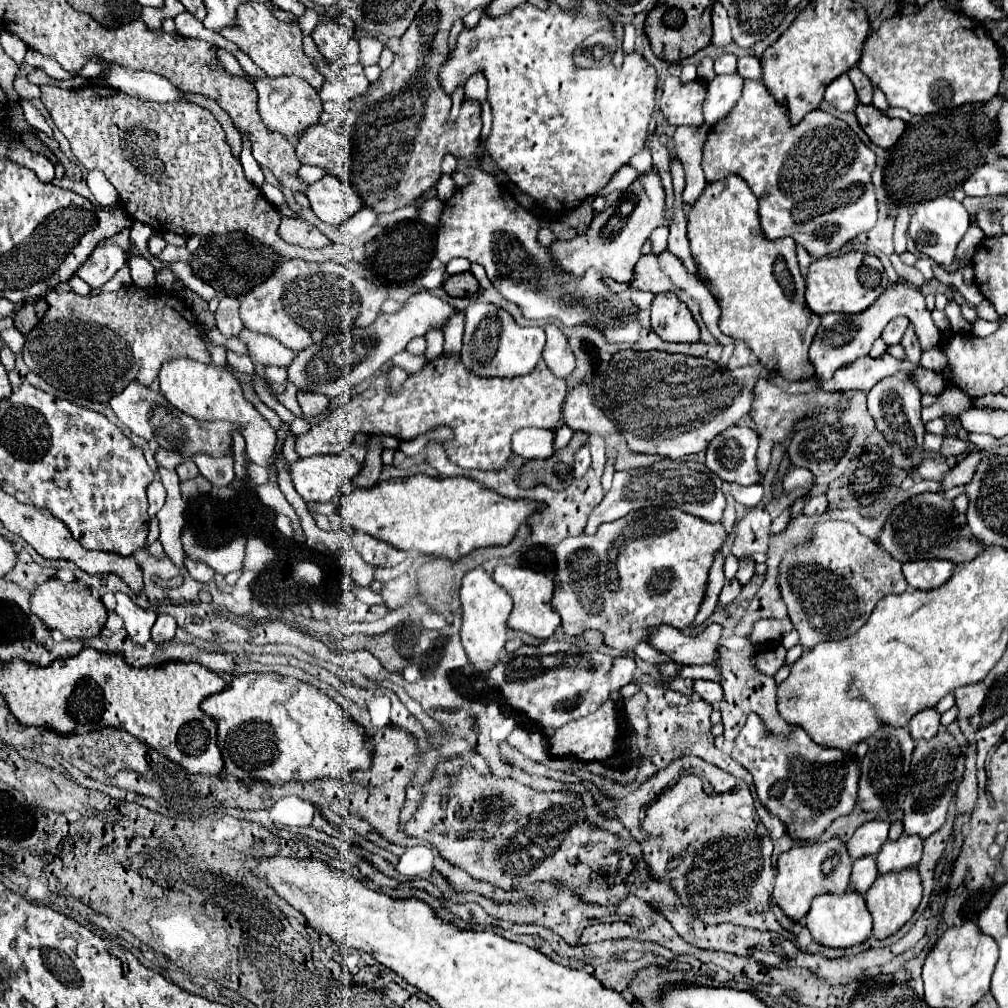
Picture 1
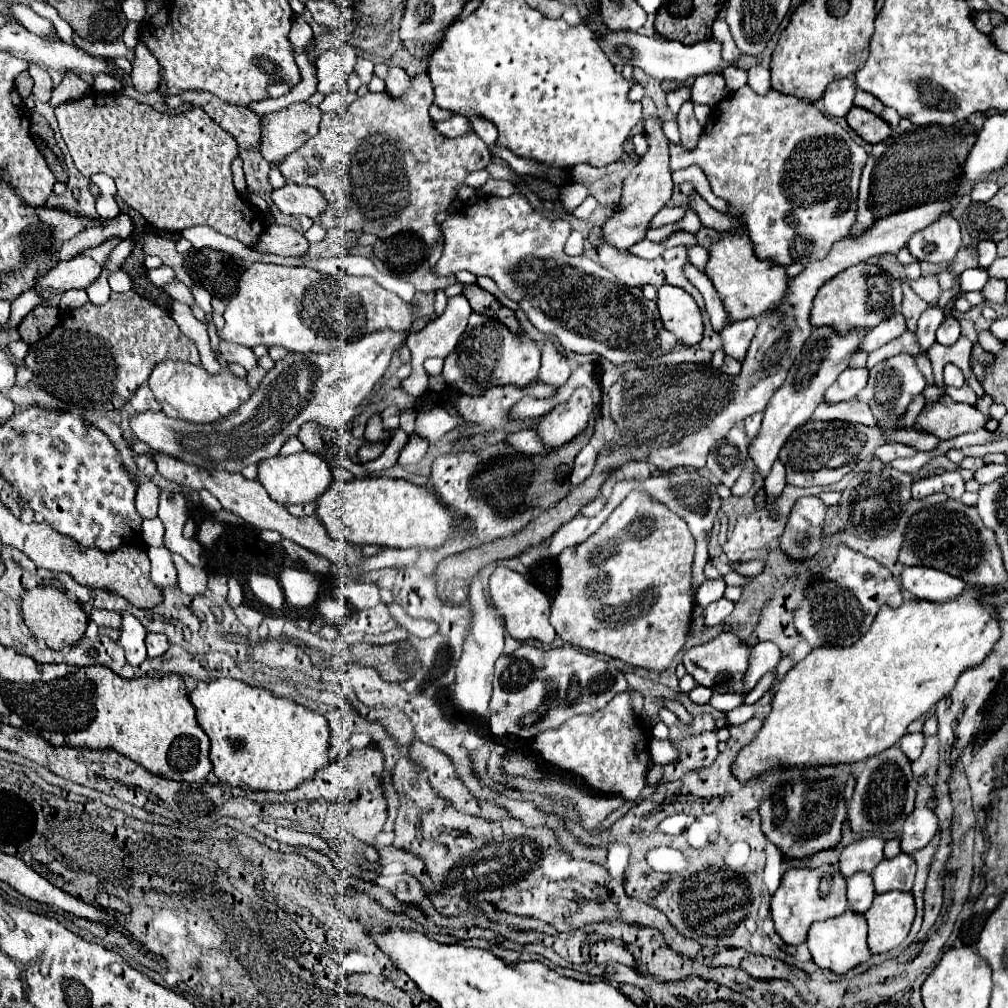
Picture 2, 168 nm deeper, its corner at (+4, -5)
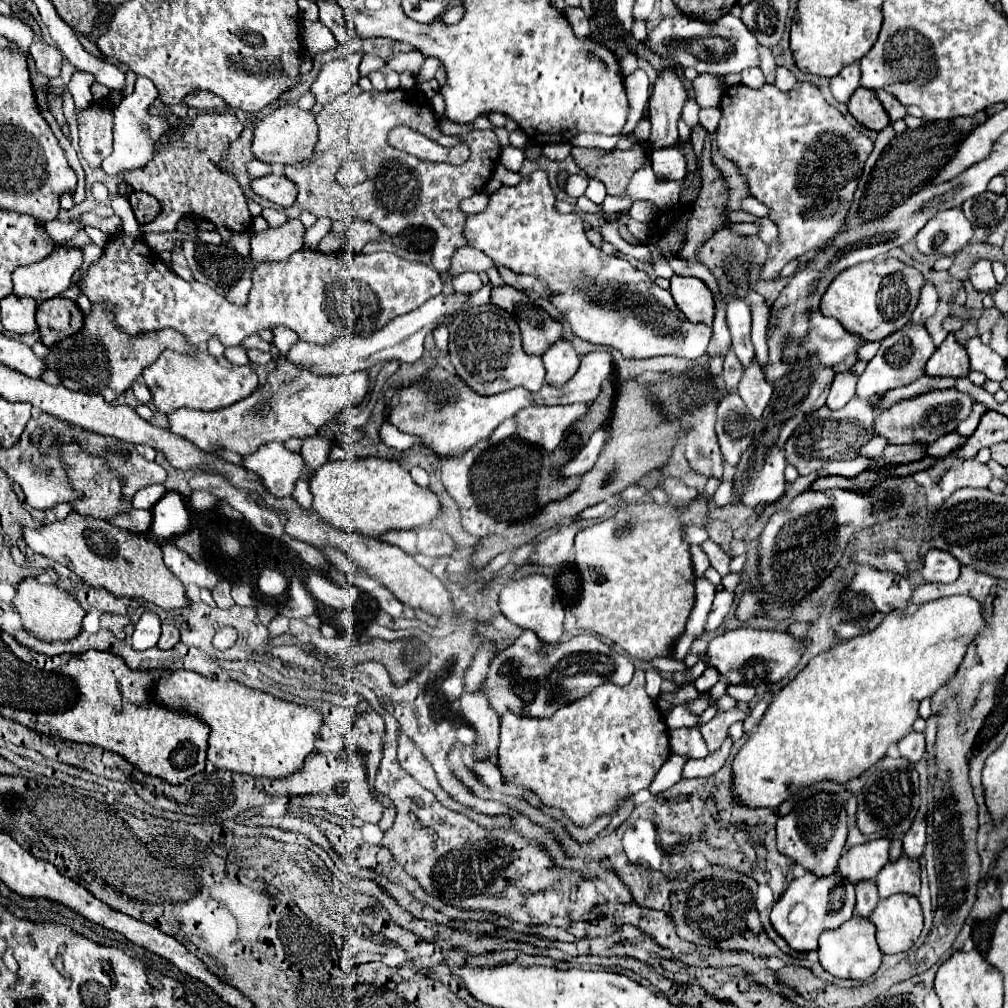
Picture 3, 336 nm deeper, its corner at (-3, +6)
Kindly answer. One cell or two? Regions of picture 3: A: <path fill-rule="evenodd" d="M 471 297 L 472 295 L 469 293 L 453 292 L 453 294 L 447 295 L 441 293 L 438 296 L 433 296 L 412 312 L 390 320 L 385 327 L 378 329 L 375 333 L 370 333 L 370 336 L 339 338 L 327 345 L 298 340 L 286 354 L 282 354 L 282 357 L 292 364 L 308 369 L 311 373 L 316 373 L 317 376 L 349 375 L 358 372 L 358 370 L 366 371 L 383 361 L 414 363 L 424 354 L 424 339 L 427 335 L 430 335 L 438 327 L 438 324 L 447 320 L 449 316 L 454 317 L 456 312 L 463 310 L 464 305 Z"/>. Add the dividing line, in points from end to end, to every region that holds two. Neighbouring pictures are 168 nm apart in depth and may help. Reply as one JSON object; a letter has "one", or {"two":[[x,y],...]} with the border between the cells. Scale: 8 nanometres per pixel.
{"A":"one"}

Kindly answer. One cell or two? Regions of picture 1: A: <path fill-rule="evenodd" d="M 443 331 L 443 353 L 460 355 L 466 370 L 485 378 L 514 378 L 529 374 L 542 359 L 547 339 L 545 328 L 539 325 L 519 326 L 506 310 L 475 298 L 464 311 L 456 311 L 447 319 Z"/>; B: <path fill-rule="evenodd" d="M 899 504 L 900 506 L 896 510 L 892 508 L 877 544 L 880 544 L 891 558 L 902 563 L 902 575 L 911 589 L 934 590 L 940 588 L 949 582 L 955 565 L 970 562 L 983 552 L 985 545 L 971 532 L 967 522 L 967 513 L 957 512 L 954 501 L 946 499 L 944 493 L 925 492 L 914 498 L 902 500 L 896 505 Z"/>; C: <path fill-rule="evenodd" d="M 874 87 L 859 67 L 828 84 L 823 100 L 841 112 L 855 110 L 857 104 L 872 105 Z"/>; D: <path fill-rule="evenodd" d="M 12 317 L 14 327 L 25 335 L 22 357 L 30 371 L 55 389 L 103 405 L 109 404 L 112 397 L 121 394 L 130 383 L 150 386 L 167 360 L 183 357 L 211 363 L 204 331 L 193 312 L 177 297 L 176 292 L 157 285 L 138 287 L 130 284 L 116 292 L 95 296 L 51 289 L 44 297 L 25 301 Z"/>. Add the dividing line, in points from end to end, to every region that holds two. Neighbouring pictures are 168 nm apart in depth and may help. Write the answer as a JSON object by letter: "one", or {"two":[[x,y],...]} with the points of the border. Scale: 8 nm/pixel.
{"A":{"two":[[463,311],[464,328],[460,354]]},"B":{"two":[[902,563],[915,559],[936,558],[946,559],[955,564]]},"C":{"two":[[847,74],[854,88],[859,102]]},"D":{"two":[[44,296],[48,308],[37,324],[25,335]]}}

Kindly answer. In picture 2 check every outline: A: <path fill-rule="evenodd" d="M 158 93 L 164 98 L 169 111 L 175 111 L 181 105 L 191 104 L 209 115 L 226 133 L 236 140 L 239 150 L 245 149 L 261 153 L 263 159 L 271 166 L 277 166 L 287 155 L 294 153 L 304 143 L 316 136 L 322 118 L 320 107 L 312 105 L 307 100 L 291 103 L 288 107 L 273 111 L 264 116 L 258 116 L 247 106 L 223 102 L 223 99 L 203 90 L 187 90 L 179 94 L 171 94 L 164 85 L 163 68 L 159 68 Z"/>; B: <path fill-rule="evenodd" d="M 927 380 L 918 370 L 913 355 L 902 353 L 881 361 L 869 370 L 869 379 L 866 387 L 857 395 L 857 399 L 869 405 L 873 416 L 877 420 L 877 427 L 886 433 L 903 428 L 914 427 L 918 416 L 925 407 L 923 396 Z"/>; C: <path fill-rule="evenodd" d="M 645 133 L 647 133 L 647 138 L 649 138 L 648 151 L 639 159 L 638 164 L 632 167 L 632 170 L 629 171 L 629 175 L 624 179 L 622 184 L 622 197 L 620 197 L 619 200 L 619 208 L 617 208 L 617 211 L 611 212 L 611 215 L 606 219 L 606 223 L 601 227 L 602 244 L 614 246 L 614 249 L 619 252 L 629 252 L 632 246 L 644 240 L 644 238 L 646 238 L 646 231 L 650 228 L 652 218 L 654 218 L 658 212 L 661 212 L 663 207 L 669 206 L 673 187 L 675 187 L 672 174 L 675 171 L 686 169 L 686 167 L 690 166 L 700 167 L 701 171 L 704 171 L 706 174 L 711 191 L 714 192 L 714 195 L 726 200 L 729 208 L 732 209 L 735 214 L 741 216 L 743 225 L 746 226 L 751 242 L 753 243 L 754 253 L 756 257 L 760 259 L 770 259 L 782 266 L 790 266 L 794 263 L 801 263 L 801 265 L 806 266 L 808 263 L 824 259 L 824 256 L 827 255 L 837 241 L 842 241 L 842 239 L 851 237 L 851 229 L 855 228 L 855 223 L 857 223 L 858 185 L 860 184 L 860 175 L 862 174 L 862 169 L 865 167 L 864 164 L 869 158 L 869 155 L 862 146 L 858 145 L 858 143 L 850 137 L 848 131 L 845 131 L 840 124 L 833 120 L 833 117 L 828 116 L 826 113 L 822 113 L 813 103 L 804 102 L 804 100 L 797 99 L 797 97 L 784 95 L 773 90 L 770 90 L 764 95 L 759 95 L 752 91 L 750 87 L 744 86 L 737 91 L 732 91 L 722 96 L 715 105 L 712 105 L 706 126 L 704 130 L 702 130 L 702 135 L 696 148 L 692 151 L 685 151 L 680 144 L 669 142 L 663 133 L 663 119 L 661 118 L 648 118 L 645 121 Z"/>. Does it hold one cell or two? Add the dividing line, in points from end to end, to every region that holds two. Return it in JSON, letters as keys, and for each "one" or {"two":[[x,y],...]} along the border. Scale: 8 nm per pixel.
{"A":{"two":[[261,116],[260,133],[258,135],[260,152]]},"B":{"two":[[922,394],[918,394],[906,407],[900,421],[901,425]]},"C":{"two":[[669,142],[668,168],[672,173]]}}

